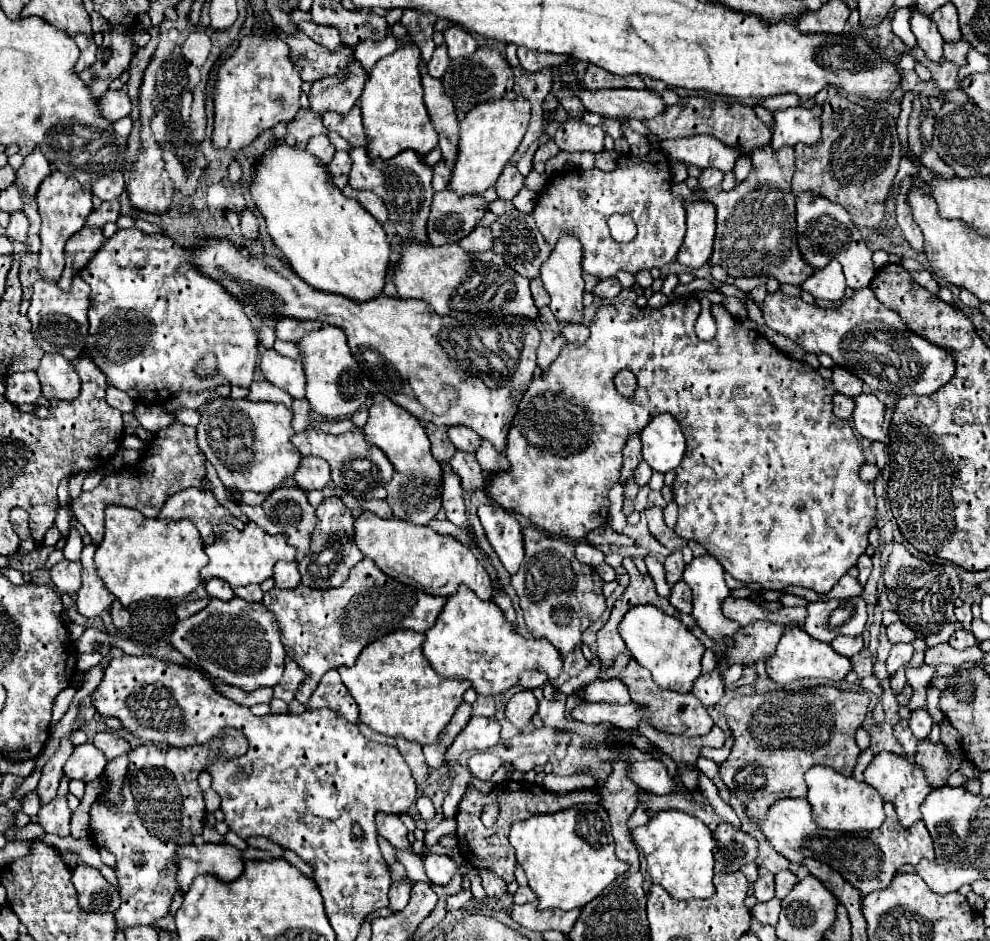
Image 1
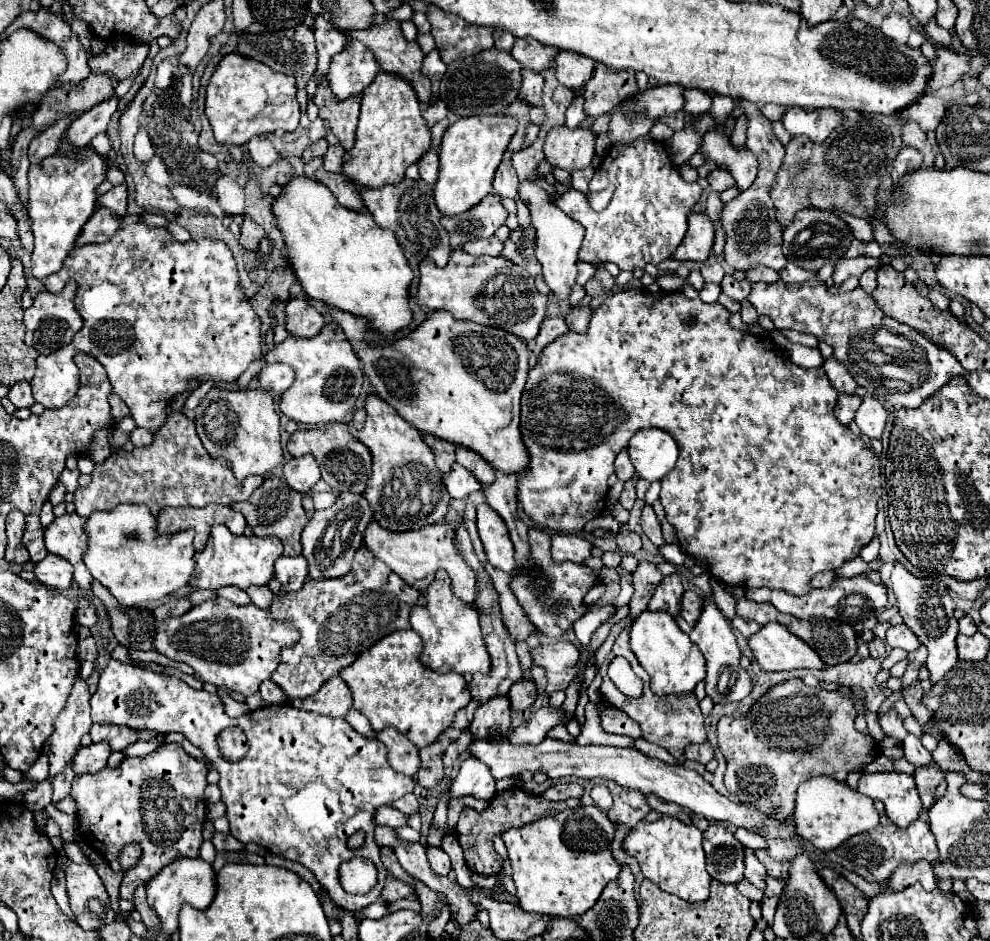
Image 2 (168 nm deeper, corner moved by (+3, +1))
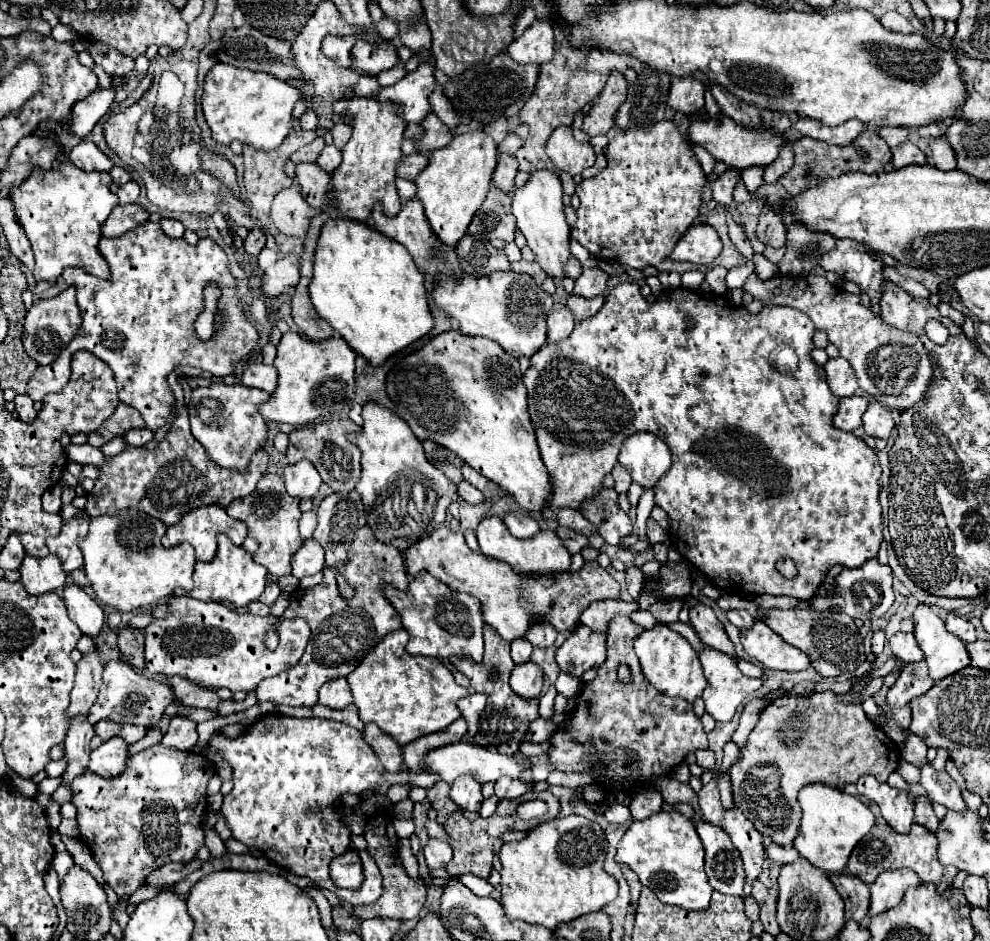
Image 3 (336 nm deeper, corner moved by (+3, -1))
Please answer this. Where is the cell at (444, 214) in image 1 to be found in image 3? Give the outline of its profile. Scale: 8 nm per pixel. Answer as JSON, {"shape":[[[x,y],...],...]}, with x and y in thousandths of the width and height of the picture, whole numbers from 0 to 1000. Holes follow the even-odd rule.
{"shape":[[[496,200],[472,247],[492,255],[506,253],[510,257],[518,257],[522,238],[516,225],[516,208],[508,206],[504,200]]]}

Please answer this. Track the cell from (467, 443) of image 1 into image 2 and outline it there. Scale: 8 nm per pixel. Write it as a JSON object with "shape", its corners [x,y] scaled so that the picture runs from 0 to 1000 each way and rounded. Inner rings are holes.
{"shape":[[[462,474],[462,491],[466,495],[470,495],[486,514],[494,514],[498,512],[498,497],[488,489],[488,485],[484,485],[482,480],[476,480],[474,476]]]}

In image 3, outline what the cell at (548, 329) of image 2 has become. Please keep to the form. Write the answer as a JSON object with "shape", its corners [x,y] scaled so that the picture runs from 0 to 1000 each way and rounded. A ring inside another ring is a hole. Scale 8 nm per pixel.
{"shape":[[[573,325],[563,327],[561,332],[555,334],[553,346],[555,346],[555,353],[553,353],[553,361],[555,363],[565,363],[565,361],[573,359],[577,355],[579,346],[581,346],[577,329],[573,329]]]}

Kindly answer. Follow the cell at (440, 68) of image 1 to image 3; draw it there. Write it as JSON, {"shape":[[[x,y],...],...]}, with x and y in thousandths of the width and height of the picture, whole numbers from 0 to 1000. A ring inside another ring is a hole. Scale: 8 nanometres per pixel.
{"shape":[[[427,66],[419,77],[409,79],[401,89],[383,94],[383,98],[377,102],[379,106],[387,108],[393,106],[403,113],[403,123],[409,130],[419,130],[423,132],[433,119],[433,98],[437,96],[439,81],[437,81],[437,68]]]}

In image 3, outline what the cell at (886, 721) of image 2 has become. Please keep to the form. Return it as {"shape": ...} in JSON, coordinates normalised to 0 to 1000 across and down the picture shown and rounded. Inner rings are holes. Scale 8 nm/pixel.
{"shape":[[[924,704],[924,706],[916,706],[904,729],[896,735],[896,746],[898,750],[914,750],[916,746],[920,746],[924,740],[932,740],[944,725],[938,721],[936,716],[936,706],[934,704]]]}

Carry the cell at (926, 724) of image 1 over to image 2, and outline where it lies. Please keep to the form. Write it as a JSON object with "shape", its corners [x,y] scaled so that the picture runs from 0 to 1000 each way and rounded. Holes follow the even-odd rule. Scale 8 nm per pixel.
{"shape":[[[918,780],[918,782],[912,786],[912,797],[914,797],[914,806],[916,806],[920,812],[924,812],[924,814],[932,814],[932,812],[942,810],[940,799],[936,799],[934,793],[930,791],[930,782]]]}

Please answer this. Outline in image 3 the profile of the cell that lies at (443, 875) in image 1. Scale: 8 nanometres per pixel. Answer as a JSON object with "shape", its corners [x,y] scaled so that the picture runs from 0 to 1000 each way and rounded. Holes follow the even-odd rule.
{"shape":[[[433,891],[431,899],[427,901],[427,908],[429,908],[431,920],[435,925],[437,922],[449,922],[452,916],[458,912],[454,895],[452,893],[441,893],[441,891]]]}

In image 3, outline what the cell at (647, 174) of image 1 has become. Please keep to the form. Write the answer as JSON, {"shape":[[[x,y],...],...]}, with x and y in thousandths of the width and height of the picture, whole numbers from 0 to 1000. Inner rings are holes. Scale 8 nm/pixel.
{"shape":[[[668,128],[654,136],[617,136],[613,140],[613,149],[615,155],[611,162],[611,181],[605,183],[605,187],[589,191],[582,198],[582,206],[586,211],[585,232],[577,251],[601,274],[621,276],[643,287],[649,287],[652,283],[666,283],[706,230],[708,202],[714,193],[714,187],[710,185],[682,128]]]}

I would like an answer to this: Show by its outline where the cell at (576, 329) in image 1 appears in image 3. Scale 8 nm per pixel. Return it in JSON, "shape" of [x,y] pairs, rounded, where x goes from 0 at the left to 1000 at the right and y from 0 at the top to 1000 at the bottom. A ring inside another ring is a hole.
{"shape":[[[575,315],[573,317],[573,327],[581,334],[581,340],[591,340],[597,338],[599,334],[605,332],[605,327],[609,325],[611,317],[603,315],[603,317],[587,317],[587,315]]]}

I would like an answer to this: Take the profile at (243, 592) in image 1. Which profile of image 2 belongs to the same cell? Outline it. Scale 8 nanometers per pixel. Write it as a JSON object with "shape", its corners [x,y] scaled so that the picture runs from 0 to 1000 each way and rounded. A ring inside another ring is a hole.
{"shape":[[[266,623],[266,625],[252,625],[249,631],[252,631],[254,640],[260,646],[266,646],[266,648],[270,648],[274,644],[274,640],[276,640],[276,631],[274,631],[274,627],[270,623]]]}

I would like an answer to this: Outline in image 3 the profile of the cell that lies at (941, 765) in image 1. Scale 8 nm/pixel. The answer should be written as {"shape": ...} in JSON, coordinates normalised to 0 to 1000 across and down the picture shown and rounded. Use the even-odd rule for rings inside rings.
{"shape":[[[934,846],[924,848],[924,874],[934,878],[940,884],[946,884],[946,880],[948,880],[948,871],[946,871],[946,867],[942,863],[940,850],[934,848]]]}

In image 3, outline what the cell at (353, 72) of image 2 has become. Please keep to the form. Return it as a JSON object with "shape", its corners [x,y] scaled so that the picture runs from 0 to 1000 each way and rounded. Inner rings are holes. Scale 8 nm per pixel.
{"shape":[[[363,40],[361,47],[357,49],[357,72],[373,77],[377,81],[381,81],[385,74],[397,72],[401,66],[403,66],[401,51],[393,43],[375,47]]]}

